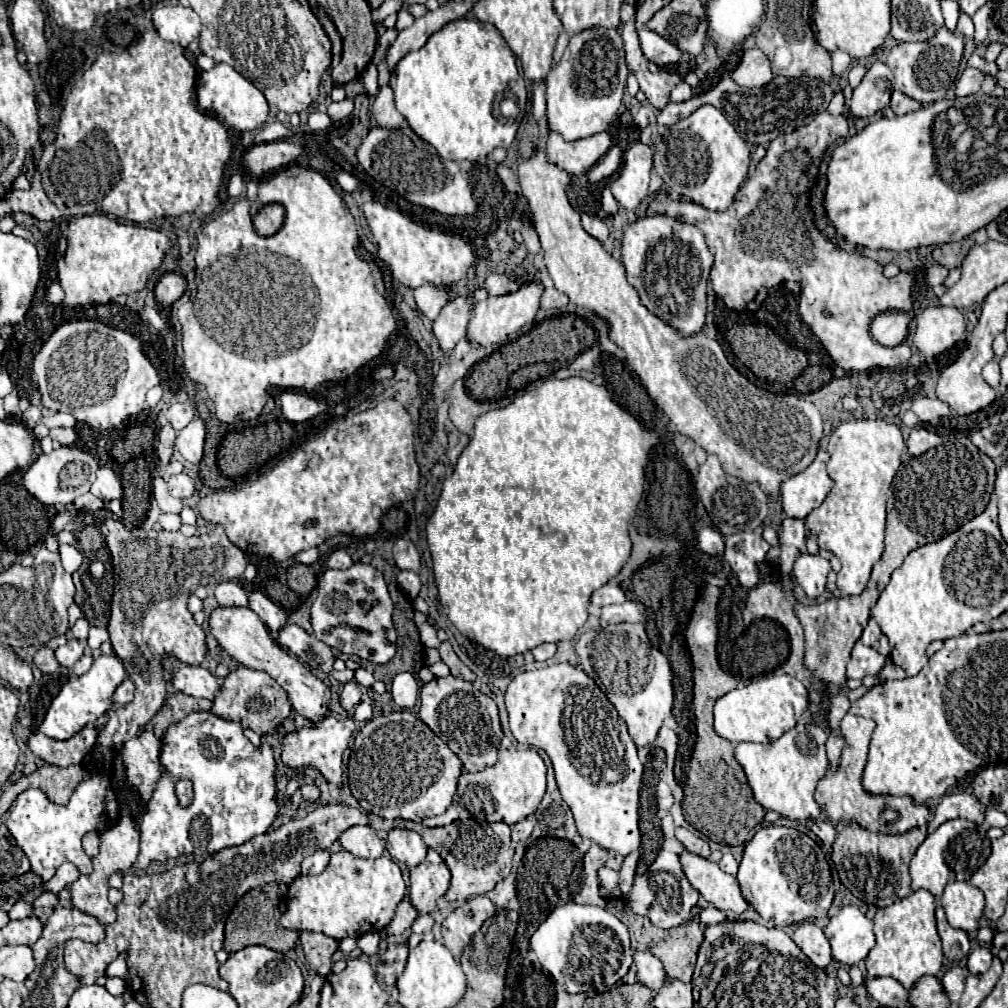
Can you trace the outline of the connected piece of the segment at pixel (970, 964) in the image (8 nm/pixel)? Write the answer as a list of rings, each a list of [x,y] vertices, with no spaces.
[[[979,946],[975,948],[971,954],[969,954],[969,960],[967,960],[967,968],[973,972],[973,974],[983,974],[991,968],[991,950],[987,946]]]

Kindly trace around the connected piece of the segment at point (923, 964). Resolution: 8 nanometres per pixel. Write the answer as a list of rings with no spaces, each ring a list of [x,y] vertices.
[[[927,890],[911,892],[907,898],[901,898],[887,908],[879,908],[873,922],[877,944],[865,958],[869,978],[889,976],[911,990],[921,976],[939,974],[943,964],[943,950],[935,926],[935,898]]]

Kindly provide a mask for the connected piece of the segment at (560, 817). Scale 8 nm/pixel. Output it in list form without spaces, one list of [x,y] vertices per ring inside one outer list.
[[[537,748],[535,750],[547,764],[547,792],[539,804],[539,808],[535,810],[535,818],[537,818],[537,826],[539,826],[539,834],[541,836],[553,836],[553,838],[563,838],[573,842],[581,852],[587,852],[591,842],[581,838],[577,828],[575,828],[575,820],[573,814],[569,810],[569,806],[563,802],[559,788],[555,784],[555,776],[553,776],[553,766],[549,756]]]

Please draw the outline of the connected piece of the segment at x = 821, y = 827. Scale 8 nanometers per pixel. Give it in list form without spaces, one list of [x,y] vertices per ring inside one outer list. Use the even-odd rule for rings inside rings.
[[[815,822],[811,830],[823,840],[823,844],[829,844],[829,846],[833,844],[833,840],[835,840],[835,836],[837,836],[837,830],[835,830],[829,822]]]

